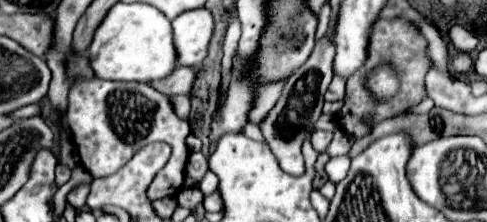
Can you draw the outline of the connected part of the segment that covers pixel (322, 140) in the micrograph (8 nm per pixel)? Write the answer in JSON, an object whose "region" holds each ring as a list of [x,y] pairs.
{"region":[[[314,131],[312,137],[310,137],[310,141],[312,141],[314,149],[316,149],[318,153],[322,153],[322,151],[326,151],[326,147],[330,145],[332,133],[330,133],[330,131]]]}

